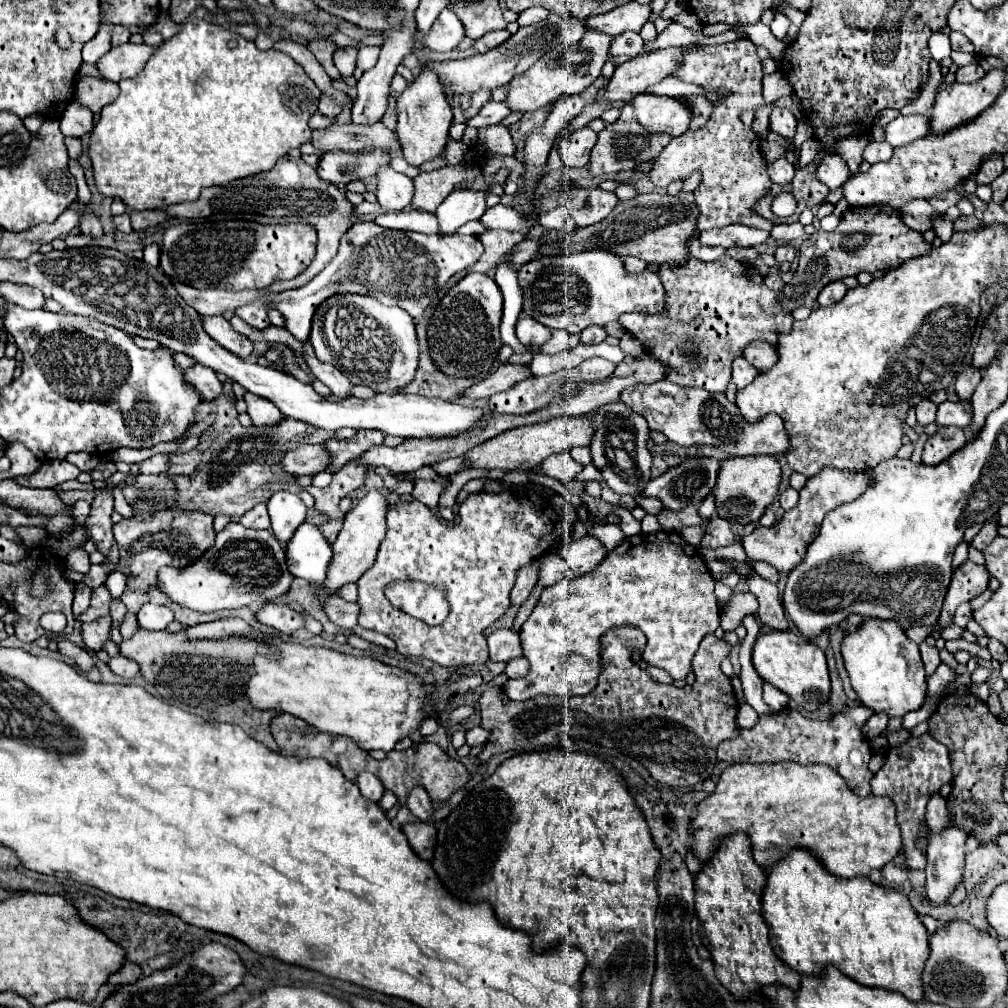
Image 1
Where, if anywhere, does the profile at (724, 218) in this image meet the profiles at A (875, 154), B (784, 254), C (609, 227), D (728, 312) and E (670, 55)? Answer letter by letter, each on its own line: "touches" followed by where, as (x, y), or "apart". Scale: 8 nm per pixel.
A: apart
B: apart
C: touches (698, 213)
D: apart
E: touches (681, 61)

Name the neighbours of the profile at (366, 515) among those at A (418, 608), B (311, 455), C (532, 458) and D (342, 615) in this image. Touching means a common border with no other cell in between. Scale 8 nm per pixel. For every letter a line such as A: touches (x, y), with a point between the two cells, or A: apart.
A: apart
B: apart
C: apart
D: touches (328, 599)

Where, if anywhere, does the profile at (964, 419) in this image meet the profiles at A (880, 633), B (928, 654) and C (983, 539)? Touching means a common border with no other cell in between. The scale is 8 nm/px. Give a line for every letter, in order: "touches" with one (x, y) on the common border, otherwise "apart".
A: apart
B: apart
C: apart

